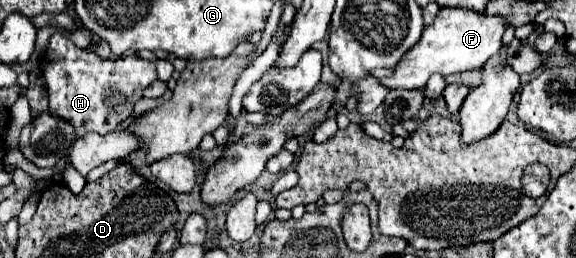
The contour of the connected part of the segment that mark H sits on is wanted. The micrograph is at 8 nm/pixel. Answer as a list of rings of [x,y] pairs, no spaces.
[[[56,31],[50,37],[42,61],[42,77],[50,99],[50,115],[68,121],[74,127],[76,137],[82,137],[90,131],[106,135],[114,131],[126,117],[130,117],[134,103],[142,97],[142,91],[156,81],[156,67],[152,61],[136,55],[102,59],[94,53],[94,49],[80,49],[62,31]]]

